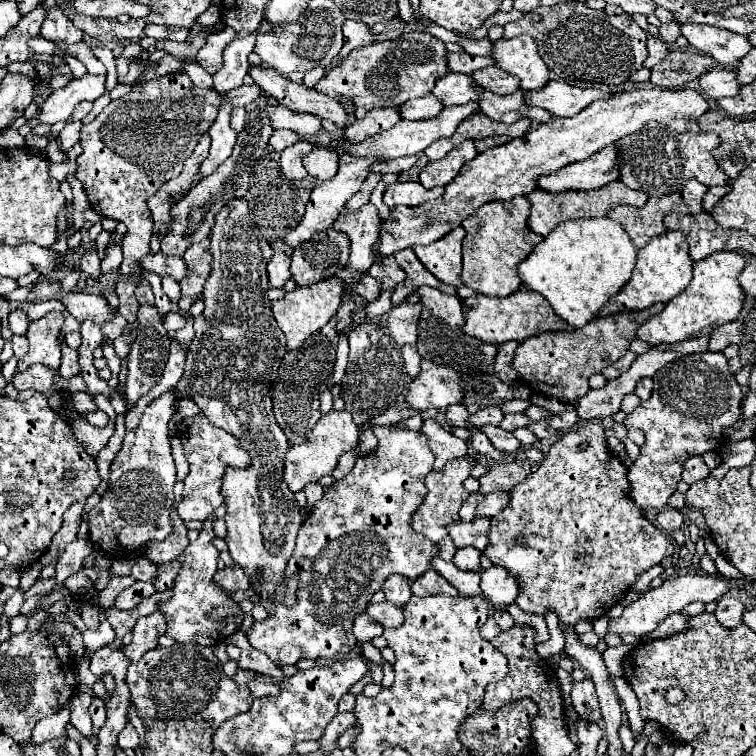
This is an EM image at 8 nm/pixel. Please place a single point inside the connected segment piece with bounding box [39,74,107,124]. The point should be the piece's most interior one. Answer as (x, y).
(59, 106)

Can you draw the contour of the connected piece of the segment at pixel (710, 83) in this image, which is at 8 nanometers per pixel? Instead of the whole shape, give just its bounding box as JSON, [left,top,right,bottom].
[701,68,739,98]

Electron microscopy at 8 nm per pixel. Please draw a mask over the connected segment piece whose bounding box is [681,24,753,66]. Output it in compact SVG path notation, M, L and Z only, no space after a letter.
M681 24L681 34L691 46L713 56L723 66L735 64L753 48L745 36L707 24Z

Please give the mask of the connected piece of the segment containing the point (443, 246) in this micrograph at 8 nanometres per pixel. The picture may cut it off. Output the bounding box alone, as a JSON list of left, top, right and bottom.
[413,228,465,288]

